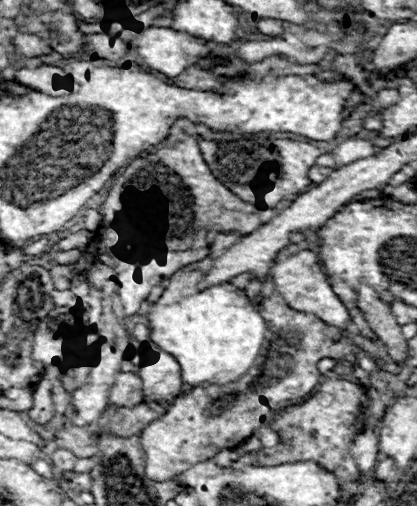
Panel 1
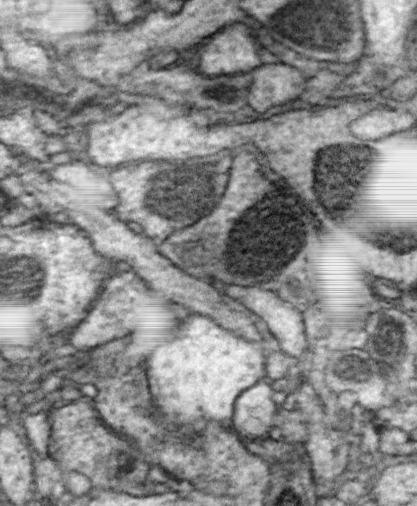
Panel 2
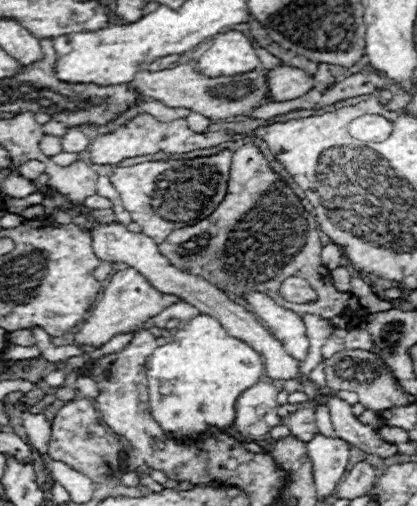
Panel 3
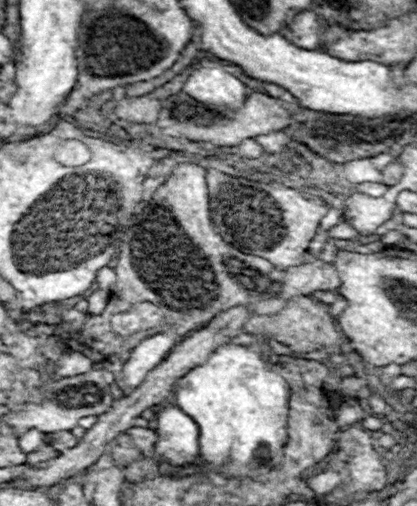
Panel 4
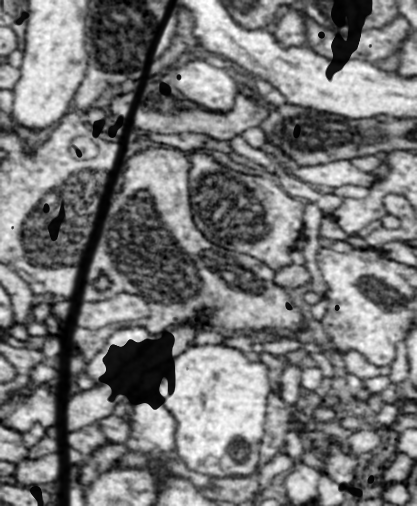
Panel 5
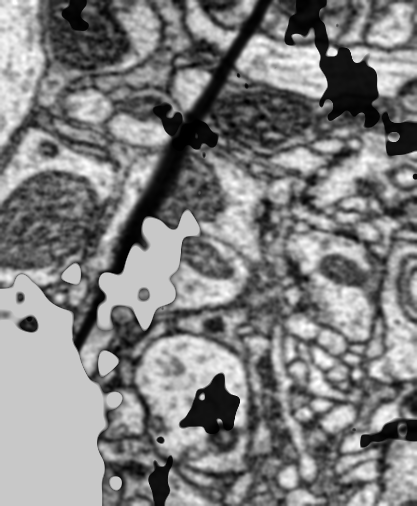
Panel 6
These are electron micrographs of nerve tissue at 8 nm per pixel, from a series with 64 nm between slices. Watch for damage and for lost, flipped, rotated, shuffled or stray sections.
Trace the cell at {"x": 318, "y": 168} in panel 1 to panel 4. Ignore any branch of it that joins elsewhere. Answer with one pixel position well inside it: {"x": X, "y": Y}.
{"x": 344, "y": 231}

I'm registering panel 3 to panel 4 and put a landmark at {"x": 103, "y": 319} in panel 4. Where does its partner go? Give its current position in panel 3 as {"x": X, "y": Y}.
{"x": 334, "y": 294}

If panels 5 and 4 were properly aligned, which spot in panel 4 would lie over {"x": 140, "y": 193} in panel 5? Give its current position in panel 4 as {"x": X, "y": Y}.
{"x": 159, "y": 202}

